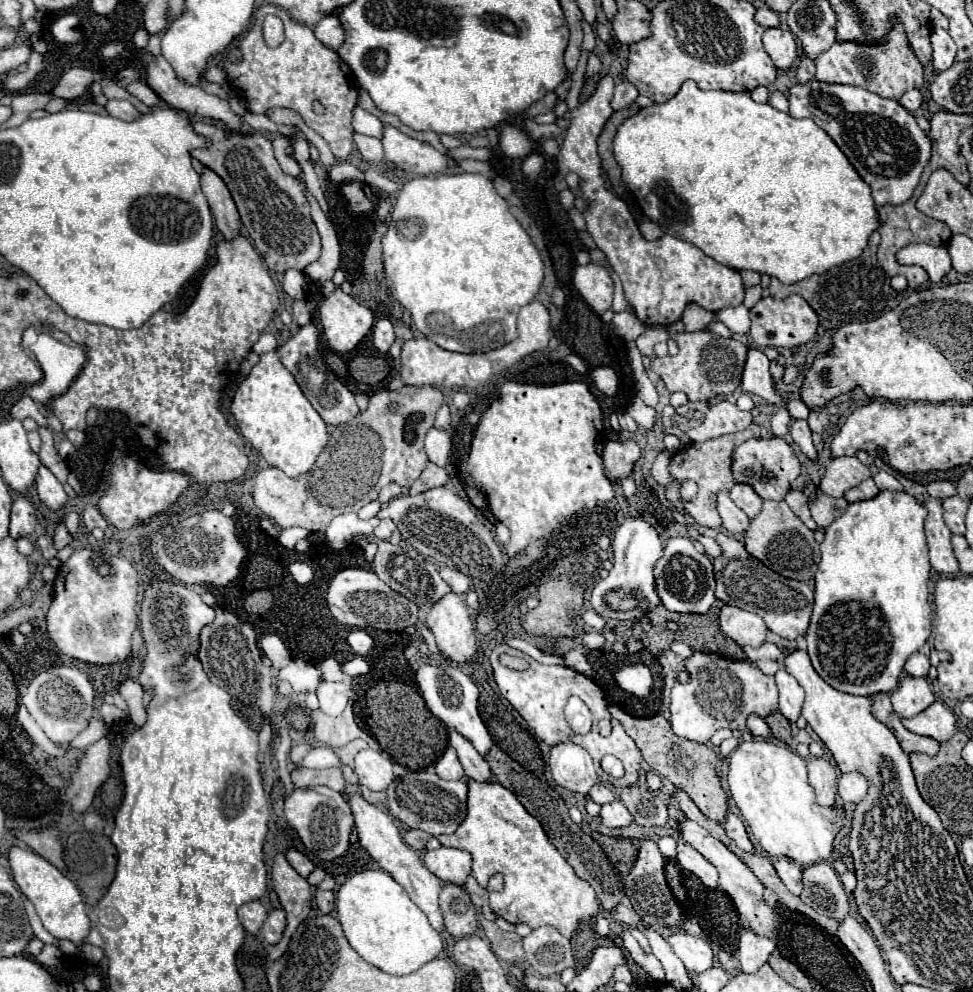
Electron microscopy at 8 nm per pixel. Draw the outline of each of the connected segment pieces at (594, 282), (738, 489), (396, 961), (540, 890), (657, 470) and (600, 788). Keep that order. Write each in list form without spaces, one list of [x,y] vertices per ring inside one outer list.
[[[588,263],[584,267],[578,265],[574,273],[574,287],[580,291],[586,303],[598,315],[612,309],[614,283],[612,283],[610,273],[602,265],[594,265],[594,263]]]
[[[736,483],[732,489],[730,489],[730,499],[750,517],[754,519],[760,509],[762,509],[762,499],[758,497],[758,493],[754,493],[752,485],[746,485],[746,483]]]
[[[382,869],[376,871],[360,871],[354,877],[350,877],[338,891],[336,895],[336,913],[342,923],[344,935],[348,937],[350,945],[358,951],[362,959],[368,963],[376,965],[378,969],[390,973],[390,975],[408,975],[422,967],[424,963],[432,961],[440,951],[442,951],[442,937],[440,933],[430,925],[428,917],[424,915],[422,909],[418,909],[408,893]]]
[[[468,779],[468,807],[466,807],[466,819],[452,835],[438,835],[438,841],[444,847],[456,847],[464,849],[472,855],[472,875],[478,881],[480,887],[486,889],[492,875],[502,873],[506,879],[506,885],[502,891],[490,893],[490,909],[506,919],[508,923],[526,923],[528,927],[536,929],[540,925],[552,925],[556,927],[564,937],[572,937],[576,927],[590,919],[597,917],[601,911],[596,893],[588,881],[580,879],[574,869],[568,865],[568,861],[558,853],[558,849],[548,839],[546,831],[542,829],[542,823],[532,817],[524,805],[514,797],[512,791],[502,787],[494,781],[470,781]]]
[[[662,451],[652,465],[652,477],[664,487],[670,485],[670,481],[674,481],[674,477],[670,477],[670,457],[672,457],[670,451]]]
[[[596,783],[596,785],[592,785],[592,789],[588,793],[588,799],[592,799],[594,803],[600,803],[600,805],[612,803],[614,801],[614,791],[604,783]]]

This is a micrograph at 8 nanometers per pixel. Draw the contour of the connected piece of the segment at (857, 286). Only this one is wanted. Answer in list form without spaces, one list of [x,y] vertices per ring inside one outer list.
[[[874,231],[868,239],[868,249],[858,259],[842,263],[842,265],[830,269],[828,273],[824,273],[822,277],[812,275],[804,281],[792,283],[792,285],[784,285],[774,277],[770,281],[770,287],[768,287],[770,295],[776,299],[784,299],[790,293],[798,293],[800,297],[804,297],[812,305],[812,309],[820,317],[828,319],[832,323],[832,327],[840,327],[840,325],[854,323],[854,321],[872,321],[884,313],[886,301],[892,293],[890,279],[886,277],[886,273],[882,271],[882,267],[878,265],[878,259],[876,259],[878,243],[880,243],[880,233]]]

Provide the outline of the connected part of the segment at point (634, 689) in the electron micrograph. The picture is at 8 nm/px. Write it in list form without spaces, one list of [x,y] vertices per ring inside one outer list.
[[[624,665],[618,671],[614,671],[614,683],[628,691],[630,695],[644,699],[652,693],[654,687],[654,677],[650,667],[646,665]]]

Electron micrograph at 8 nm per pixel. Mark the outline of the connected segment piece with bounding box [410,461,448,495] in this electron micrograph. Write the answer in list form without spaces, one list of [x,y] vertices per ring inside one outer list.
[[[428,461],[426,469],[418,477],[418,481],[414,481],[414,485],[410,487],[410,495],[418,495],[418,493],[422,493],[426,489],[432,489],[432,487],[442,487],[446,481],[448,481],[446,469],[442,469],[438,465],[434,465],[432,461]]]

